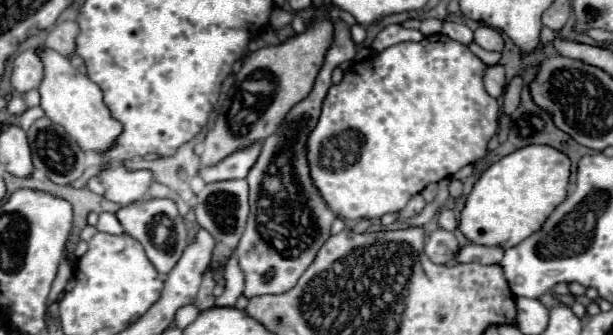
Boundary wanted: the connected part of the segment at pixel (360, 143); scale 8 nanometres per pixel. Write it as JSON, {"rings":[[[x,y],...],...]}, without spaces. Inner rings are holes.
{"rings":[[[433,34],[423,38],[421,42],[401,42],[397,46],[391,46],[387,50],[383,50],[381,54],[375,54],[363,62],[355,62],[343,76],[343,82],[337,86],[331,86],[325,102],[323,102],[323,112],[319,118],[319,124],[315,126],[313,134],[309,136],[309,166],[311,166],[311,174],[313,174],[313,182],[317,182],[317,188],[321,190],[321,196],[325,198],[325,202],[329,204],[329,208],[345,218],[345,220],[375,220],[381,218],[383,214],[399,214],[407,202],[411,200],[411,196],[419,194],[425,186],[439,182],[443,178],[453,176],[455,172],[459,172],[465,164],[481,160],[487,154],[487,142],[489,138],[497,132],[499,128],[499,104],[495,98],[491,98],[485,88],[483,88],[483,72],[485,72],[485,64],[463,44],[443,36],[443,34]]]}

